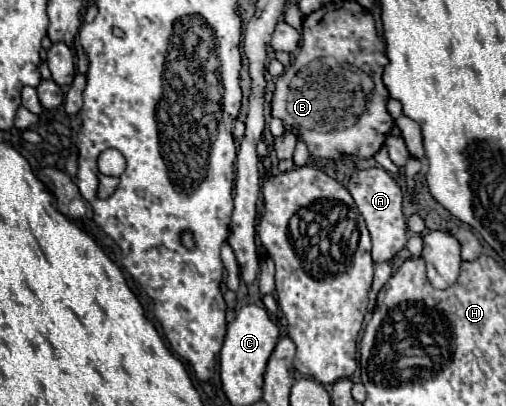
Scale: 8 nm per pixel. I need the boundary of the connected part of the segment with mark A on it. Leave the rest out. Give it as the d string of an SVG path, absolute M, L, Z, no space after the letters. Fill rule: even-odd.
M368 168L368 170L360 170L358 174L354 174L348 182L348 192L352 194L358 212L362 214L370 238L372 238L372 262L374 264L382 264L392 260L408 242L408 228L406 228L406 220L402 214L402 200L404 200L404 192L400 190L400 186L396 184L396 180L378 168Z

